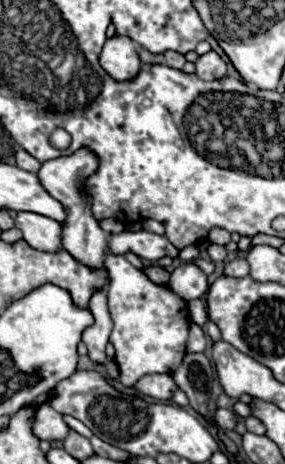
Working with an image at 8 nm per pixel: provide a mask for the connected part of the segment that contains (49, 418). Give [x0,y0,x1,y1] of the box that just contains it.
[30,402,68,440]

